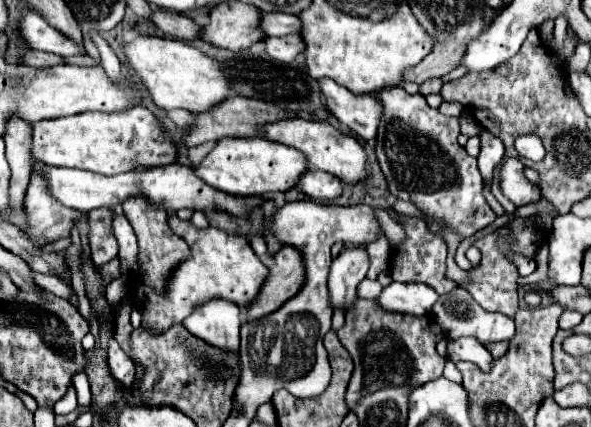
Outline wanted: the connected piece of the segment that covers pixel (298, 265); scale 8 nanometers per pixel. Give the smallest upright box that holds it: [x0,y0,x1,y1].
[247,245,305,321]

